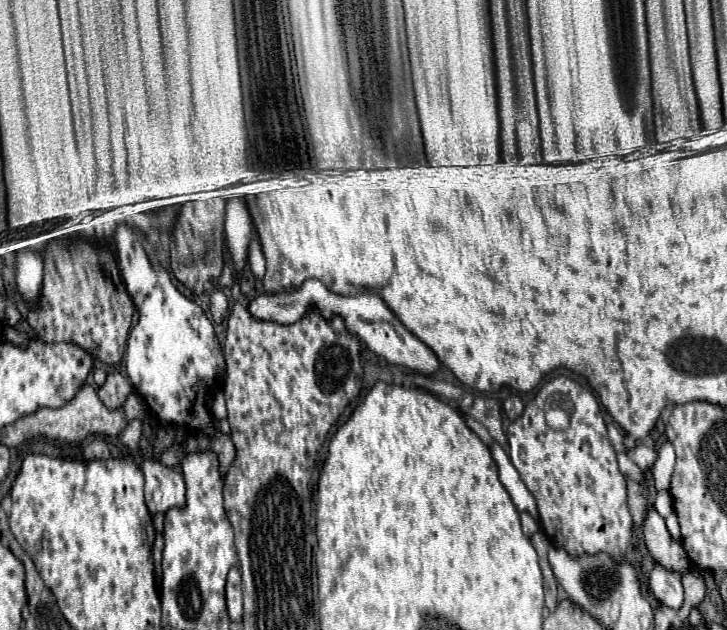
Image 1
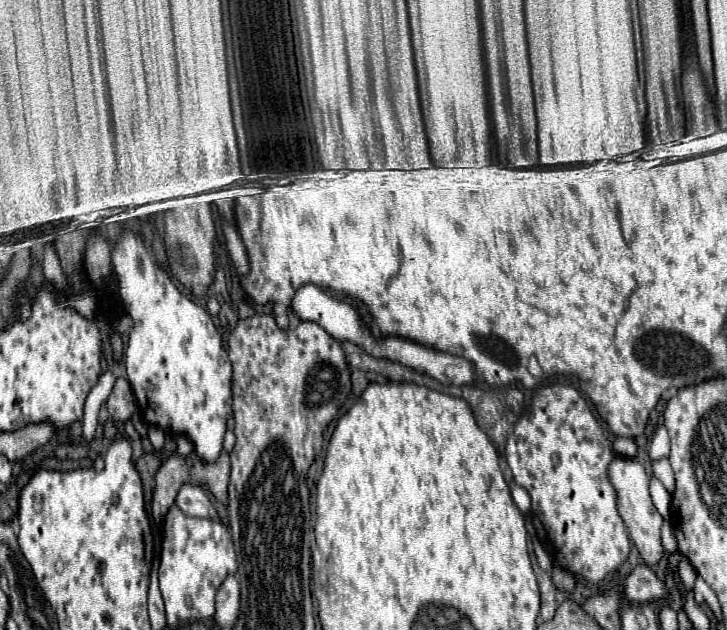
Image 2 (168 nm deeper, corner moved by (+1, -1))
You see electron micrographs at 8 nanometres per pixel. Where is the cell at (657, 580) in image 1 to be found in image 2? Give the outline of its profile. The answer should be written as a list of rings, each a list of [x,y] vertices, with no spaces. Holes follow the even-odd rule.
[[[639,564],[625,578],[625,598],[631,604],[645,604],[665,596],[663,580],[647,564]]]

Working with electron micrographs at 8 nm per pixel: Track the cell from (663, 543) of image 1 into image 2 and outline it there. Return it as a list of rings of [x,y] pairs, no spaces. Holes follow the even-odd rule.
[[[615,456],[609,464],[607,470],[607,478],[611,482],[611,486],[617,492],[617,510],[627,526],[629,536],[633,538],[633,544],[637,546],[639,554],[643,556],[645,564],[655,566],[659,562],[659,558],[663,556],[663,546],[661,546],[661,524],[663,524],[663,516],[657,512],[657,508],[651,502],[649,496],[649,476],[643,468],[643,464],[635,458],[623,458],[623,456]]]

